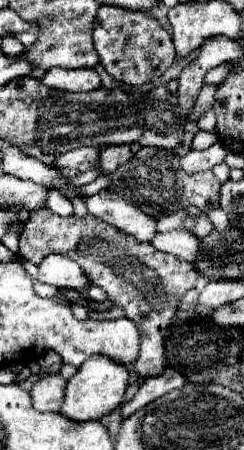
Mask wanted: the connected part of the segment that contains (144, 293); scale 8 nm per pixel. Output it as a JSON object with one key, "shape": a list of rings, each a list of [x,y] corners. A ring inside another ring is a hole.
{"shape":[[[49,209],[33,211],[19,241],[21,257],[39,265],[51,253],[69,255],[85,267],[93,285],[103,287],[109,293],[109,301],[119,305],[129,319],[133,319],[141,333],[141,353],[135,361],[135,371],[141,375],[159,375],[165,369],[165,349],[163,337],[177,311],[181,297],[193,289],[197,281],[197,271],[189,261],[183,261],[171,253],[157,251],[149,243],[137,243],[131,235],[123,235],[117,227],[87,217],[59,217]]]}

